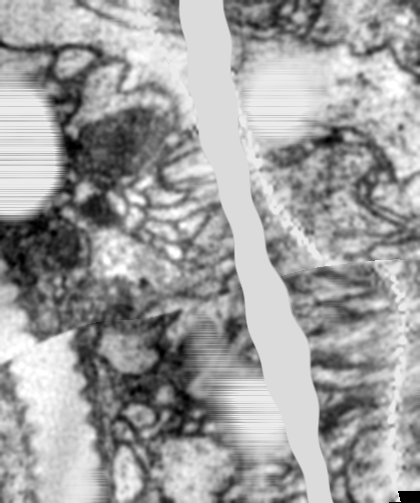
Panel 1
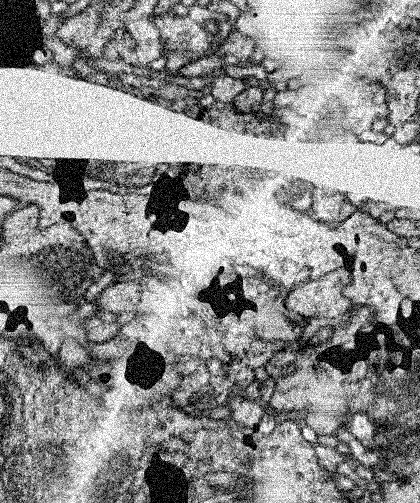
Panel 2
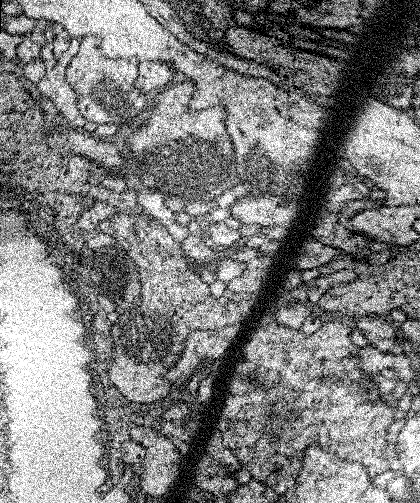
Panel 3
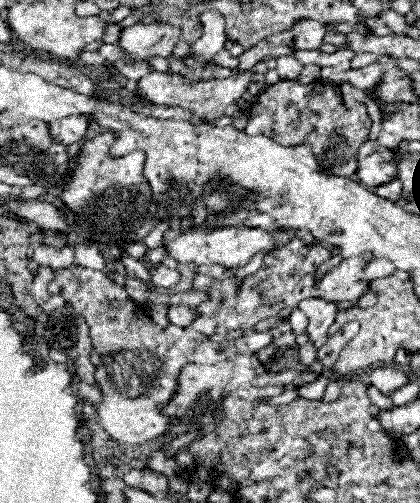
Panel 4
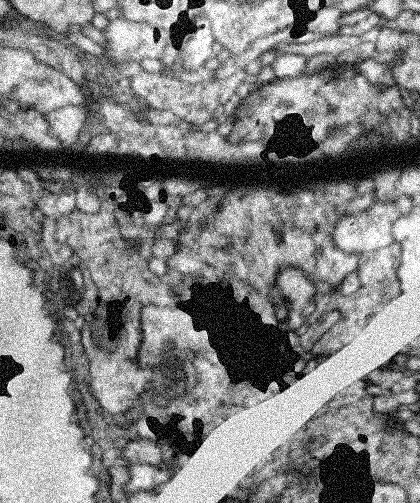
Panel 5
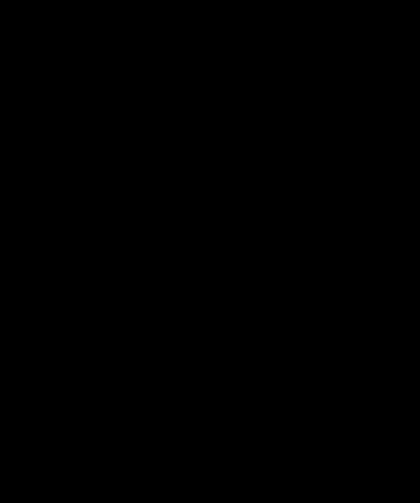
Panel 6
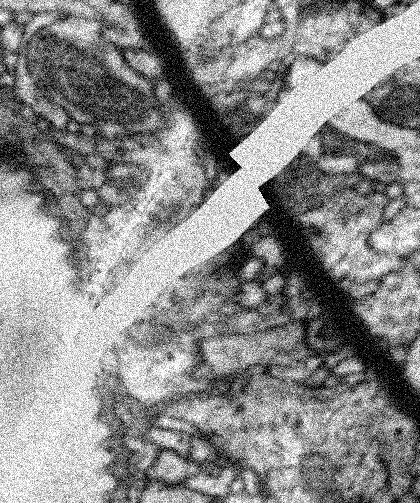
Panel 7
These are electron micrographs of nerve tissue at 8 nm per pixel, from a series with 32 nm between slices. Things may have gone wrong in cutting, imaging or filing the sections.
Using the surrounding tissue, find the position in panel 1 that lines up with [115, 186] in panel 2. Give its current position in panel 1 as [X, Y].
[236, 26]

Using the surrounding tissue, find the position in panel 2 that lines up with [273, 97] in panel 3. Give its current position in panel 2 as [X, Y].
[112, 201]

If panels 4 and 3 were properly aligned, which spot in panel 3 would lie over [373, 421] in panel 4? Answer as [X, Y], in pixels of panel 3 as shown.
[349, 358]

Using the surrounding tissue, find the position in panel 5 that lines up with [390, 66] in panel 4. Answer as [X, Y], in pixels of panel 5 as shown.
[418, 44]

